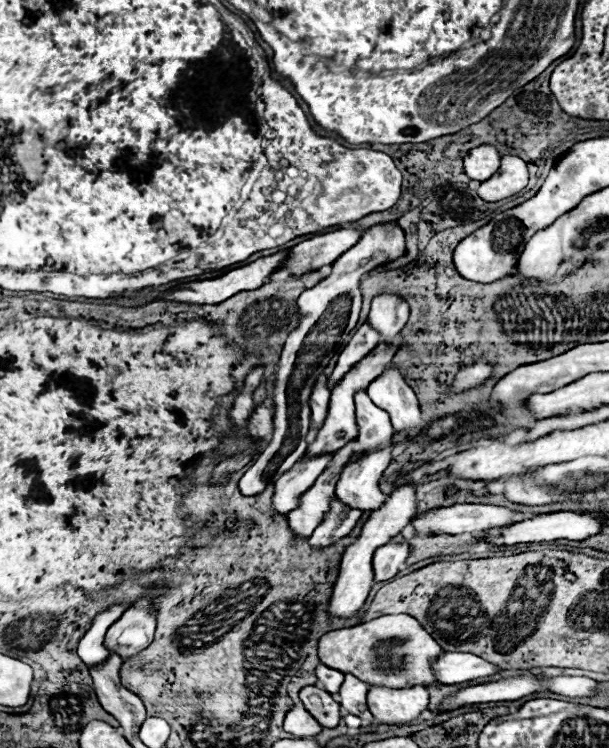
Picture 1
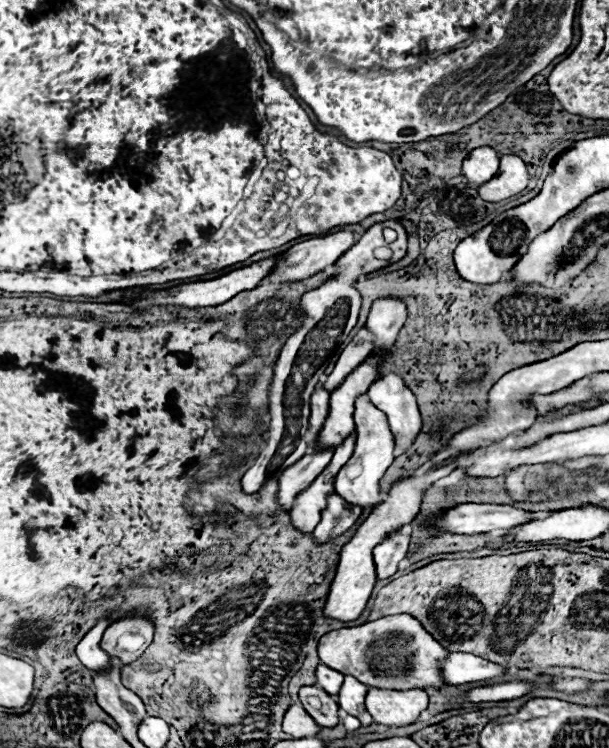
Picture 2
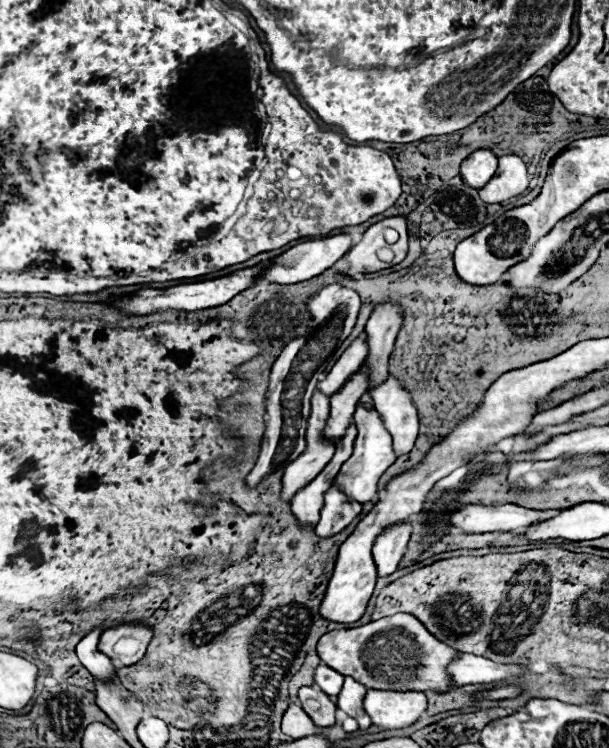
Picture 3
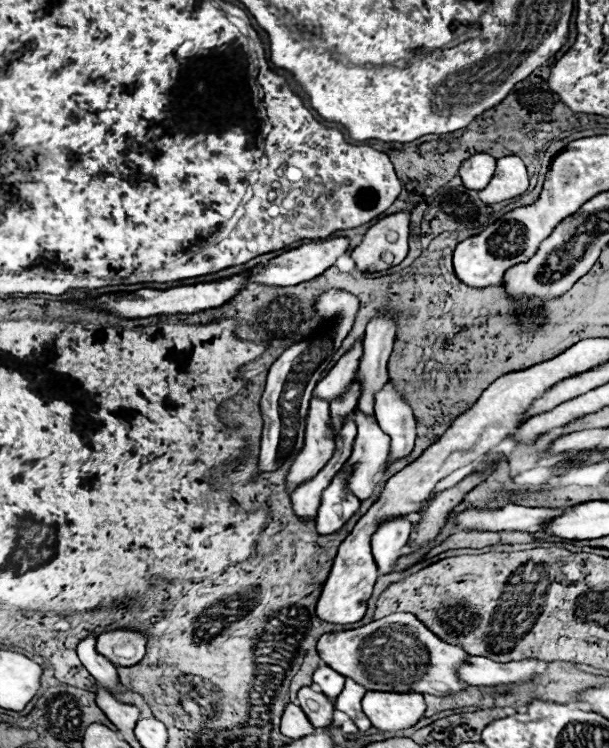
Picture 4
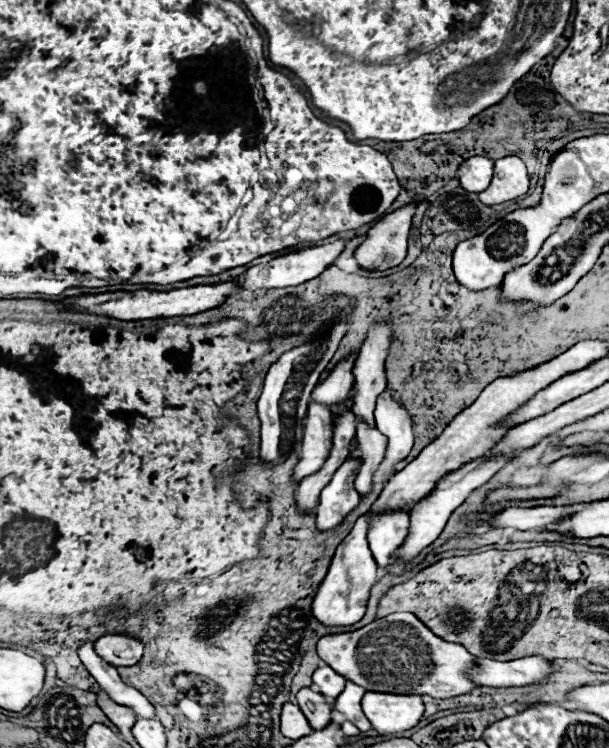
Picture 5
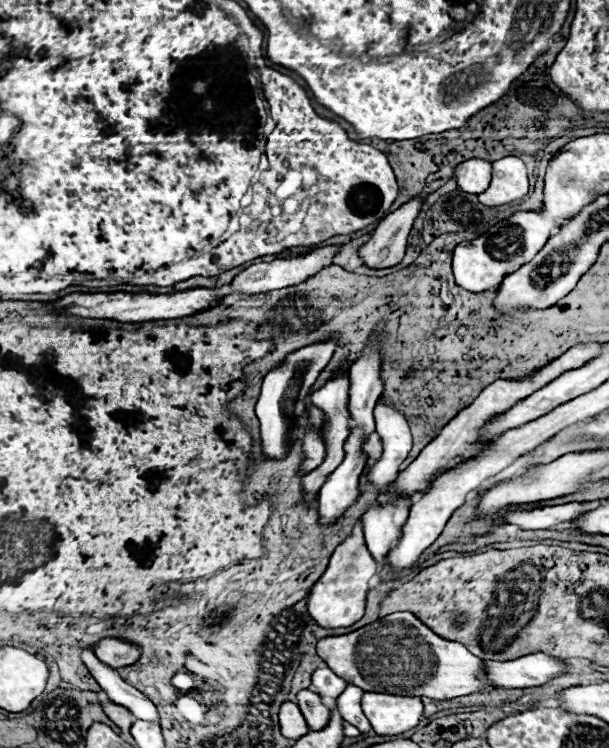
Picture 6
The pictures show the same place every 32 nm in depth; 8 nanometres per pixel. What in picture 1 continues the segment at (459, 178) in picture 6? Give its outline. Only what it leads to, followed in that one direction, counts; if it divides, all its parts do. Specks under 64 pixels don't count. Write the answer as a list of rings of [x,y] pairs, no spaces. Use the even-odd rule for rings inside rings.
[[[482,144],[472,148],[464,158],[464,174],[474,182],[484,182],[496,174],[500,166],[500,154],[494,146]]]

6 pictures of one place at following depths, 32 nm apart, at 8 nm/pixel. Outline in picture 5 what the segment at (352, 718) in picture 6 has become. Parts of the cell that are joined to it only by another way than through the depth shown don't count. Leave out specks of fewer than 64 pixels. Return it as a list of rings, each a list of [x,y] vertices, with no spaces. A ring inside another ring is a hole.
[[[346,682],[346,688],[344,688],[344,692],[336,698],[336,706],[334,706],[334,708],[336,708],[338,712],[342,712],[354,726],[358,726],[360,732],[372,730],[368,718],[364,716],[362,708],[360,708],[360,700],[362,700],[364,692],[366,692],[364,688],[360,688],[360,686],[352,684],[352,682]]]

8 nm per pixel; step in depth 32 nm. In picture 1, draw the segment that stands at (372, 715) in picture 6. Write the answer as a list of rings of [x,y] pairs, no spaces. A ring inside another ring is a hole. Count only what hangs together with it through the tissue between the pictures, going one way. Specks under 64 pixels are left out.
[[[372,686],[366,698],[368,710],[380,724],[408,724],[428,708],[428,690],[412,688],[382,688]]]

